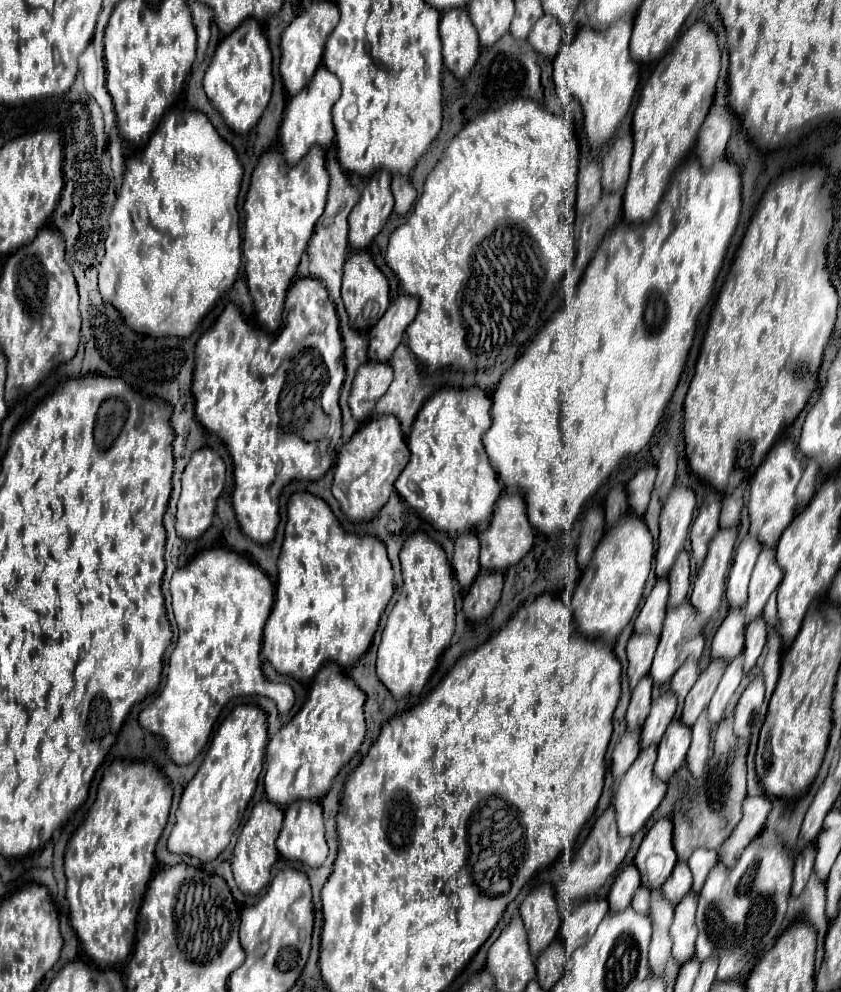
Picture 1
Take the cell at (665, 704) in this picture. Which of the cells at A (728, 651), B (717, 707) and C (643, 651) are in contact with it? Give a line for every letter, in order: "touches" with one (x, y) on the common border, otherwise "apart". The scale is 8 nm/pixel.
A: apart
B: apart
C: apart

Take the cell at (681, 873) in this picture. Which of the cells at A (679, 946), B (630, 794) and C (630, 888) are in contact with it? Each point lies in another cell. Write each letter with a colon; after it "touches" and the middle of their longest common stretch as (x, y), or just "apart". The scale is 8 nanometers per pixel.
A: touches (682, 898)
B: apart
C: apart

